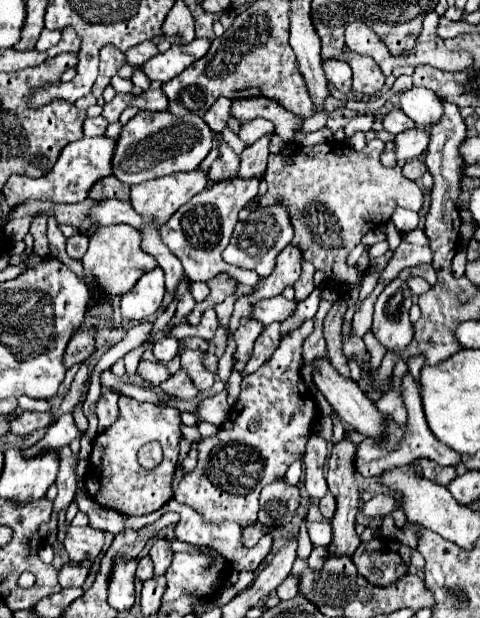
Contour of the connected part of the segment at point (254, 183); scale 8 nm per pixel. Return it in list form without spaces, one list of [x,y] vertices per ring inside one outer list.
[[[222,180],[210,190],[196,194],[168,220],[168,224],[164,224],[164,228],[160,228],[164,244],[180,258],[184,274],[190,282],[208,282],[210,278],[226,270],[222,250],[228,246],[234,226],[240,222],[238,212],[258,194],[258,184],[260,180]]]

